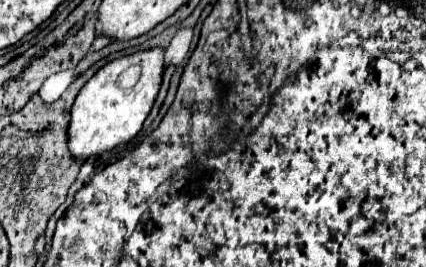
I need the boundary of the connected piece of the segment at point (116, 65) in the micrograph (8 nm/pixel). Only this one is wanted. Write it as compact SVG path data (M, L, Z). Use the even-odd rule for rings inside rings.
M152 47L134 55L118 57L98 69L74 101L68 127L70 151L76 157L90 159L94 155L102 155L104 151L112 151L114 147L124 145L136 137L154 105L164 67L164 47Z

